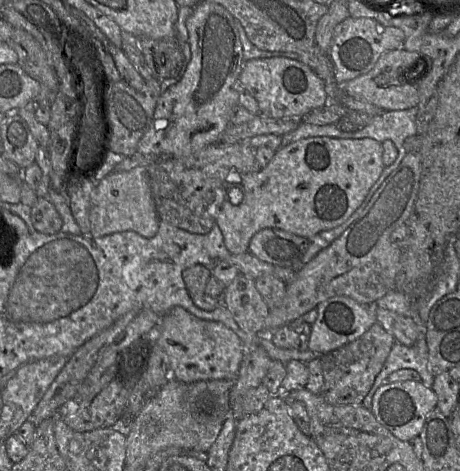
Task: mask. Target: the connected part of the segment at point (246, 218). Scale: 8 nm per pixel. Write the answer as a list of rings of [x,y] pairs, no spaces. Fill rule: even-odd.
[[[310,137],[282,146],[269,164],[256,173],[252,191],[244,192],[240,188],[231,194],[235,194],[235,198],[242,196],[239,205],[229,203],[228,195],[225,195],[222,206],[217,209],[215,224],[222,232],[227,250],[232,255],[248,252],[251,238],[266,228],[283,230],[309,239],[342,224],[361,205],[370,188],[379,179],[385,168],[382,153],[381,143],[372,138]]]

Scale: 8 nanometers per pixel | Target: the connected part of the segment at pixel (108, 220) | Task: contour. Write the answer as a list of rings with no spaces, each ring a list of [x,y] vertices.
[[[137,166],[125,172],[111,172],[96,182],[91,194],[89,218],[93,236],[133,231],[144,238],[154,237],[160,220],[152,198],[147,167]]]

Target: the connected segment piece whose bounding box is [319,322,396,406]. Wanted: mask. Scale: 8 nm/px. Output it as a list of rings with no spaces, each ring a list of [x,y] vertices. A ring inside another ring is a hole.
[[[376,322],[358,339],[330,353],[320,355],[324,377],[321,395],[324,399],[335,406],[361,405],[372,388],[395,341],[393,335]]]

